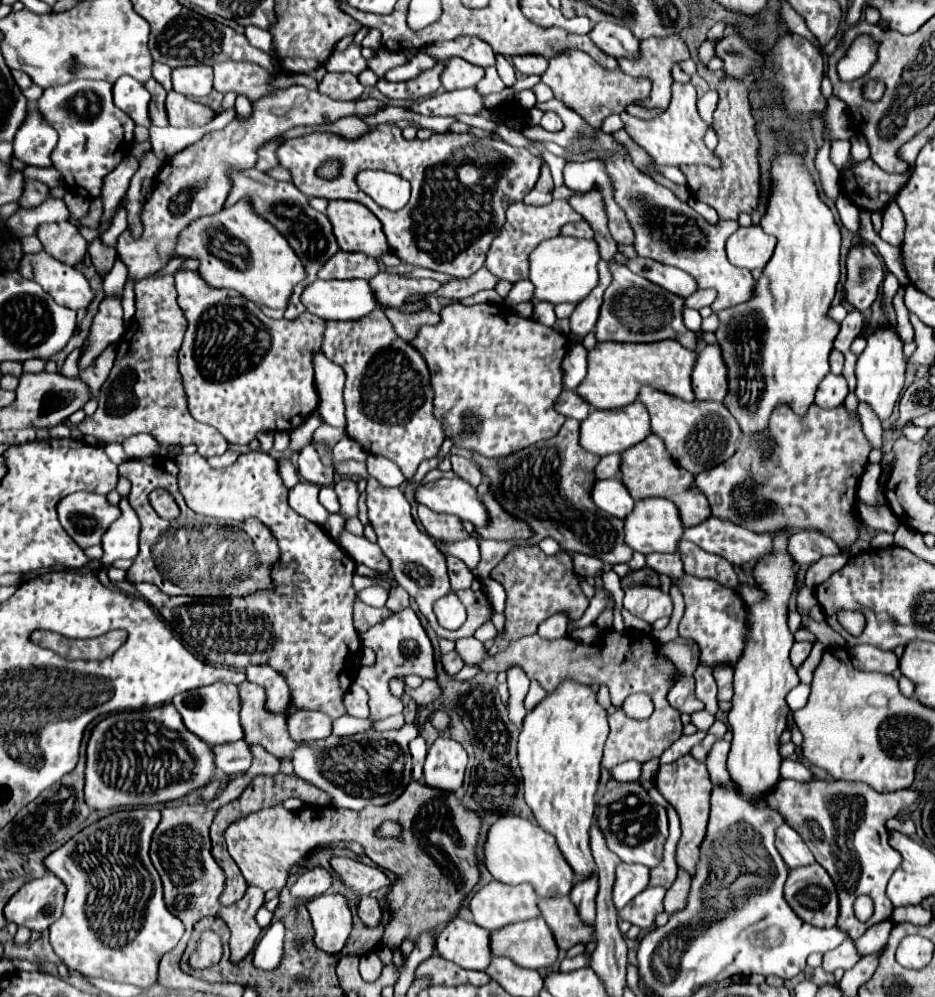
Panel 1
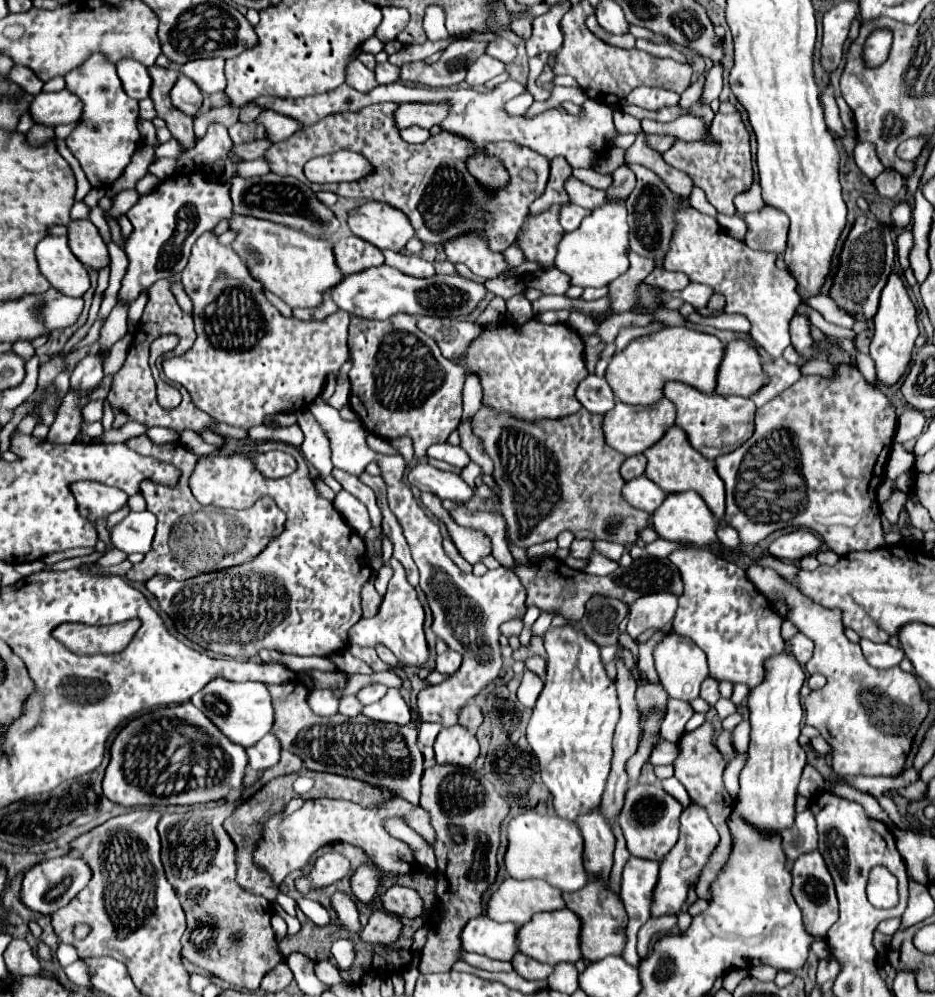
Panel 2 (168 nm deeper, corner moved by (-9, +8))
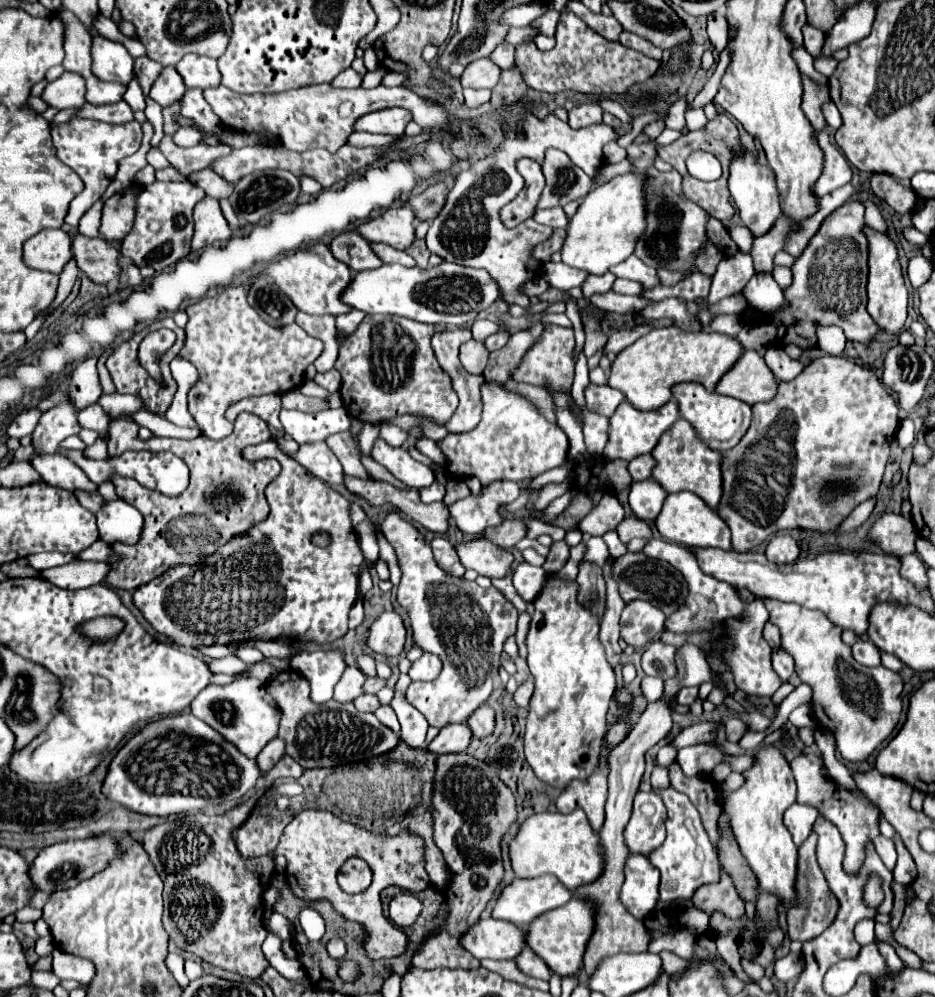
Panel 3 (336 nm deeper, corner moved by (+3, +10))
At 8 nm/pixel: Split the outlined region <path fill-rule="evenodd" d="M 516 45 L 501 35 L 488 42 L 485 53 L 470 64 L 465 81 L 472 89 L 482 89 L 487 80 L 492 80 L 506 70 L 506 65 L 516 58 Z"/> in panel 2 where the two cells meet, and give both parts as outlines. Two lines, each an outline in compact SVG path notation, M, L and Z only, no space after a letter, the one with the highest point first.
M497 35L496 40L487 43L485 54L489 54L492 58L496 58L496 60L500 60L504 65L507 65L516 58L516 51L515 44L501 35Z
M483 54L475 60L473 64L470 64L467 74L465 75L465 81L472 89L482 89L483 84L487 80L492 80L495 76L504 73L506 65L492 58L489 54Z

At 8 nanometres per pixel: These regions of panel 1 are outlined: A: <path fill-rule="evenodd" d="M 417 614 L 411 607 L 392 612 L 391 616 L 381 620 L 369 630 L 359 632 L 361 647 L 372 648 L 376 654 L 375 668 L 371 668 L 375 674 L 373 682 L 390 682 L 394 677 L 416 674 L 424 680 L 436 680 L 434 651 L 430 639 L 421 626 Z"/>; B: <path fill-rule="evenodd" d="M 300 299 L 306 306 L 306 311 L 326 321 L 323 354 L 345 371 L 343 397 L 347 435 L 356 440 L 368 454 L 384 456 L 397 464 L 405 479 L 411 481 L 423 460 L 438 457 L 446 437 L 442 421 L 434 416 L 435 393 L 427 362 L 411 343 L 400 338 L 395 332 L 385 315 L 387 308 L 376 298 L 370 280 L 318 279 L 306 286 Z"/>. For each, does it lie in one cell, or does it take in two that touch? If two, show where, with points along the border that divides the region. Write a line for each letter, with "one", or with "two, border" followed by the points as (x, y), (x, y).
A: one
B: two, border (384, 311), (375, 309), (367, 315), (354, 320), (326, 321)

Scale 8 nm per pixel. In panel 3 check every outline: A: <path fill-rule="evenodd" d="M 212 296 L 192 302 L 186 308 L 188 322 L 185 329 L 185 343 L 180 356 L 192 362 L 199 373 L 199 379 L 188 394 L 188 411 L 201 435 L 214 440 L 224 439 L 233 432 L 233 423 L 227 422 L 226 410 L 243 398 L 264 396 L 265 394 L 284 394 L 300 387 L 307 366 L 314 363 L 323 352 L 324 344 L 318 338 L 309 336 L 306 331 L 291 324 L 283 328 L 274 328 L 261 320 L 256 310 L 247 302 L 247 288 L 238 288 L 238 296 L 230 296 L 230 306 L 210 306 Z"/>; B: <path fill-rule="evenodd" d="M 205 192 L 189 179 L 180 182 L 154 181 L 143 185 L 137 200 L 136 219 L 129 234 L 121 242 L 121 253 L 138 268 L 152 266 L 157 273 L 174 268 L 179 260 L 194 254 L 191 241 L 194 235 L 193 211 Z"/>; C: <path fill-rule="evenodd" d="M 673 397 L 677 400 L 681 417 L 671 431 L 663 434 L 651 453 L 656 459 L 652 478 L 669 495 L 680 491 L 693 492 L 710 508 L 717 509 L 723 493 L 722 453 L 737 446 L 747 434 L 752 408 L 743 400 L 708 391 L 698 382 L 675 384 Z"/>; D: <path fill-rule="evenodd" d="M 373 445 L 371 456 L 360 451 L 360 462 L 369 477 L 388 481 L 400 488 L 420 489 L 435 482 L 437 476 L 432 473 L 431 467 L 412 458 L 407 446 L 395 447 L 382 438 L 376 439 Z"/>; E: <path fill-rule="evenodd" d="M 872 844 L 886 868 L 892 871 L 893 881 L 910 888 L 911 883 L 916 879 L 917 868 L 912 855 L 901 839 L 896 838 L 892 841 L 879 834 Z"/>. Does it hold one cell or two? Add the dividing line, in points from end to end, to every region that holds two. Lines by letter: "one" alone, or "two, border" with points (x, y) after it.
A: one
B: one
C: two, border (681, 417), (693, 427), (695, 432), (710, 447), (722, 452)
D: two, border (370, 456), (388, 472), (405, 486)
E: two, border (894, 841), (897, 855), (893, 870)

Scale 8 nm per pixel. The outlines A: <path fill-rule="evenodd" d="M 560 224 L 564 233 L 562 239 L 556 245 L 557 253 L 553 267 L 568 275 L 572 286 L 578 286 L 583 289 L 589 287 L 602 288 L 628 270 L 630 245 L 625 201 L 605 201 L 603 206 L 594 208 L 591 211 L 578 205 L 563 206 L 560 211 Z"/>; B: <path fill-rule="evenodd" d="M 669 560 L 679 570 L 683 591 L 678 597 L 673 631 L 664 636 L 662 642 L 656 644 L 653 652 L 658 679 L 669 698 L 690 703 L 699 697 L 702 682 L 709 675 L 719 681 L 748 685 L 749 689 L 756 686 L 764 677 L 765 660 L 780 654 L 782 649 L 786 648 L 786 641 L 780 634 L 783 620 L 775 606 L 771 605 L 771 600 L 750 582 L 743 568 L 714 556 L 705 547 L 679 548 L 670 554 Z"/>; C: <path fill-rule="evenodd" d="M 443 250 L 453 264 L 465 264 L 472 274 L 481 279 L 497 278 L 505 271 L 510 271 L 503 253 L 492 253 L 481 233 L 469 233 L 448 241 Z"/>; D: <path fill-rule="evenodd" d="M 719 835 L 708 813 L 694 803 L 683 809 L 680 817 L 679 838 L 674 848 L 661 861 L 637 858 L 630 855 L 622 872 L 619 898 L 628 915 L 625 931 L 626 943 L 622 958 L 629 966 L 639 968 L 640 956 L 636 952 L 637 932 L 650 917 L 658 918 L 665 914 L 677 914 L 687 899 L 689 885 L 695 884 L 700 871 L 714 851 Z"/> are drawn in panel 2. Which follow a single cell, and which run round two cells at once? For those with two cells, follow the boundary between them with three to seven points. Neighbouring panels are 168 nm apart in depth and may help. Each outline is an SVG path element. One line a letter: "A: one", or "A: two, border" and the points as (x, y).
A: two, border (591, 211), (575, 229), (564, 232)
B: two, border (672, 631), (689, 637), (704, 652), (709, 674)
C: one
D: two, border (659, 861), (658, 877), (652, 890), (651, 904), (649, 906), (651, 916)

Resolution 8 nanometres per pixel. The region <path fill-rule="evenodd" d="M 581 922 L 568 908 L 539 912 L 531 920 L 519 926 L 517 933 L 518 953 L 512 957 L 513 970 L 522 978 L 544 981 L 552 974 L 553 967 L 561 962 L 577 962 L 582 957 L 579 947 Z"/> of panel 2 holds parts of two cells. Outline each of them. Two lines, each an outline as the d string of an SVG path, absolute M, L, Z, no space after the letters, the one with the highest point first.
M565 907L560 910L533 914L527 924L518 928L518 951L552 967L556 967L556 964L561 962L575 963L582 957L579 947L580 928L581 922L578 916Z
M520 951L512 957L511 963L513 970L526 980L544 981L553 972L553 967L549 964L544 964L538 962L538 960L534 960L534 958L529 958L529 956L522 954Z

